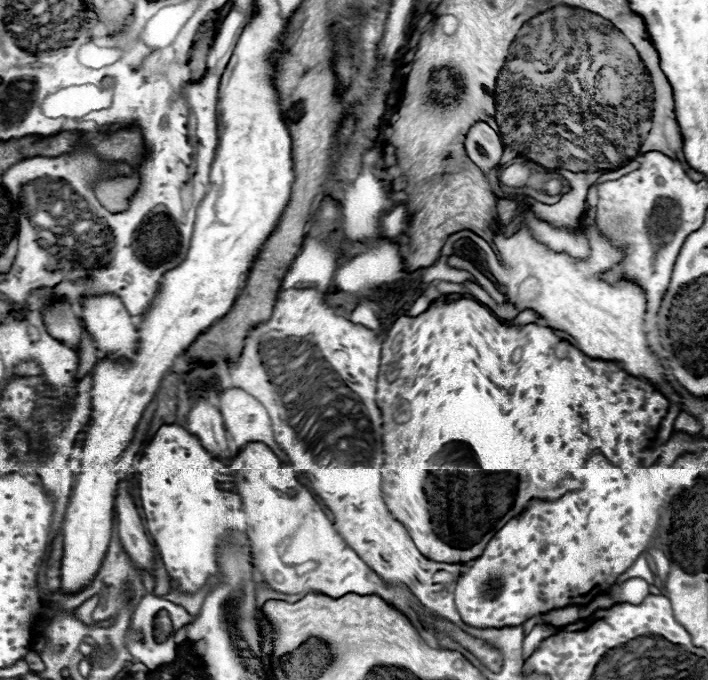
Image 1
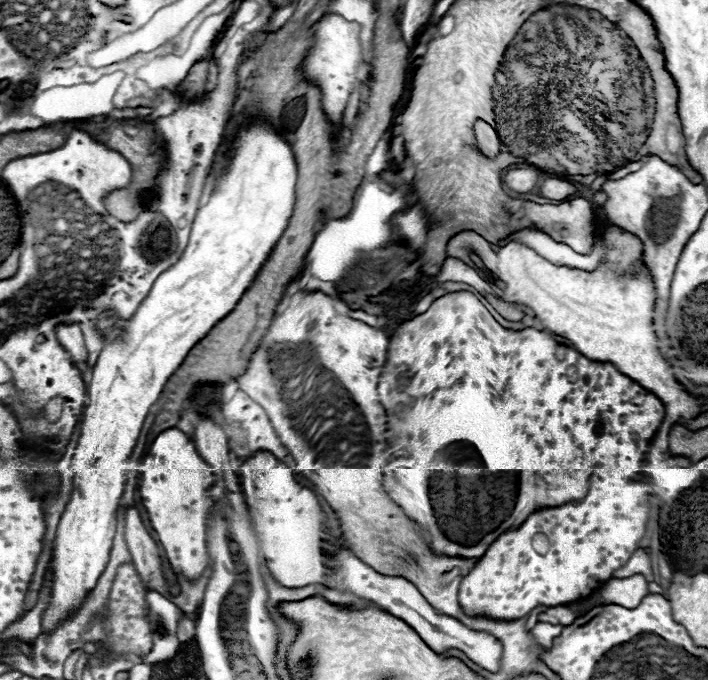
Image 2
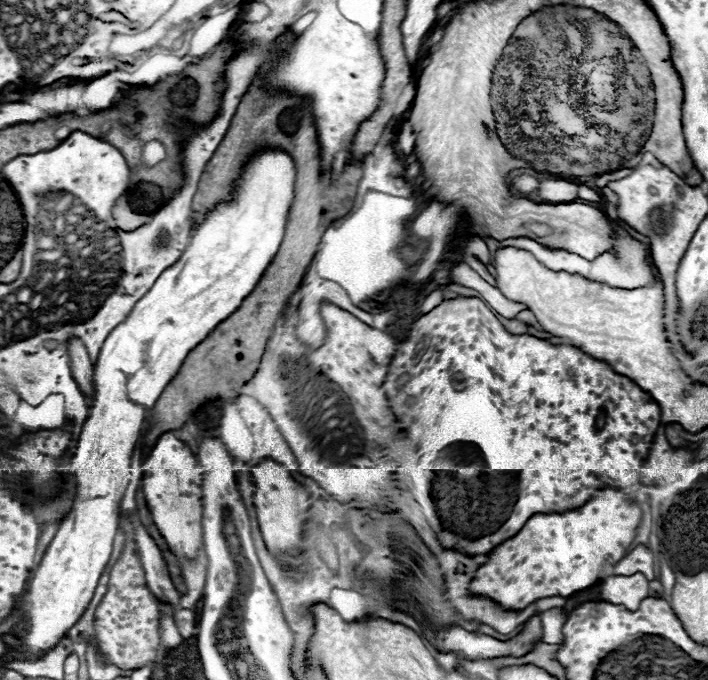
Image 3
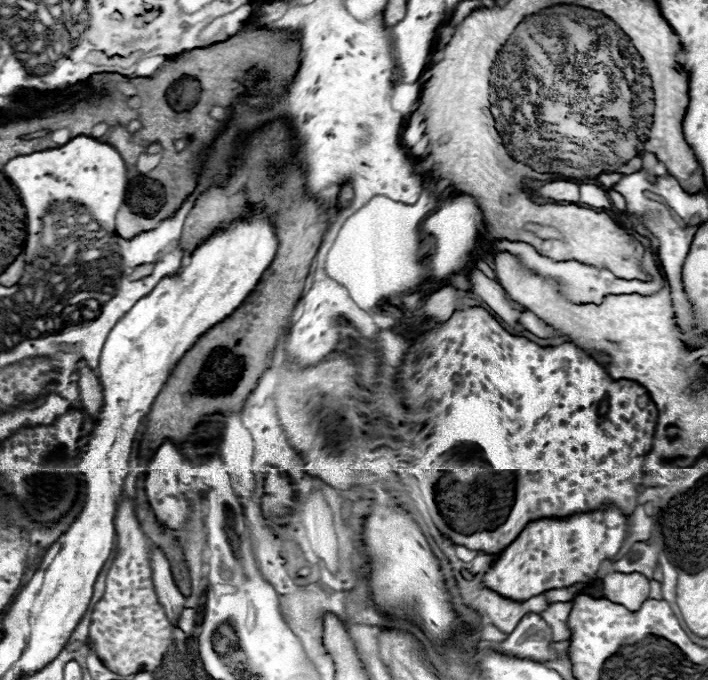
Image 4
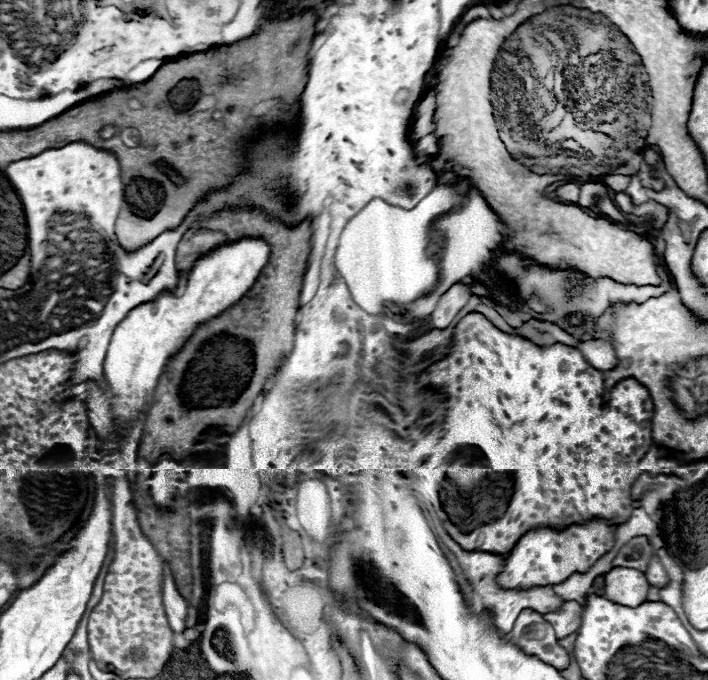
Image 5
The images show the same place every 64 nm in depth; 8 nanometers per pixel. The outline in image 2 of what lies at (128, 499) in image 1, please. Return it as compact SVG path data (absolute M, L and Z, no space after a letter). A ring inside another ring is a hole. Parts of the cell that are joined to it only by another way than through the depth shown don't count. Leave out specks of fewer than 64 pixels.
M128 508L124 512L124 538L128 542L128 552L134 560L134 566L144 582L146 588L156 590L164 596L168 596L166 582L162 576L162 564L160 564L160 552L152 536L146 532L146 526L142 524L142 518L136 508Z

